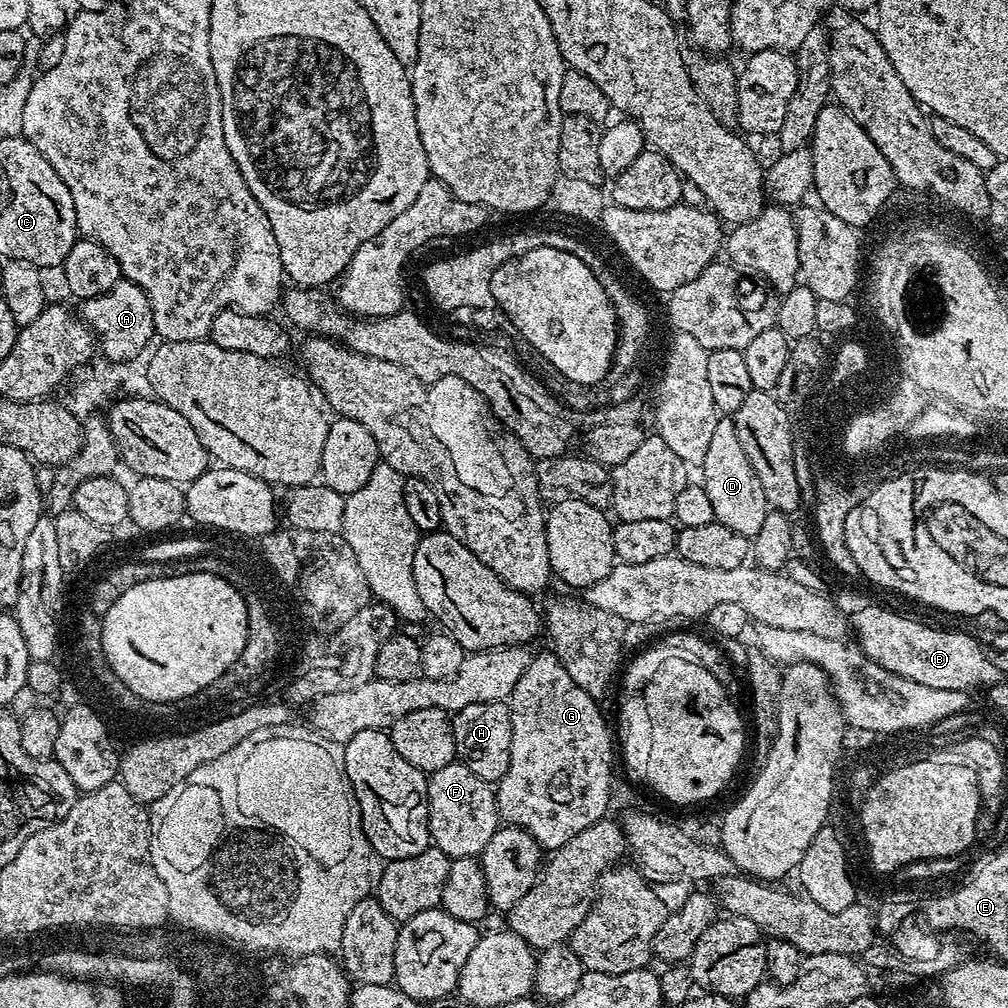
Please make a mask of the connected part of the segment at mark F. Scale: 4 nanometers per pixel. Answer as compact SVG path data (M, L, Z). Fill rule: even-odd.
M459 762L442 766L442 770L431 773L428 781L428 835L431 843L448 855L479 857L486 842L495 834L498 827L496 793L493 785L482 782Z

